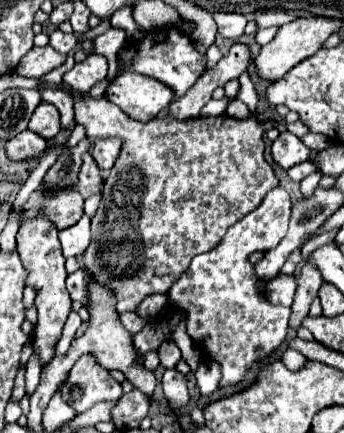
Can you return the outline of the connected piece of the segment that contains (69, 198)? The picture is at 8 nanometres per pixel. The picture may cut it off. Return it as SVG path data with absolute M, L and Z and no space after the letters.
M39 186L23 206L21 216L33 216L37 208L45 208L47 216L57 224L59 230L63 230L73 226L81 218L83 198L75 188L71 188L69 192L59 192L49 196L45 194L43 186Z

